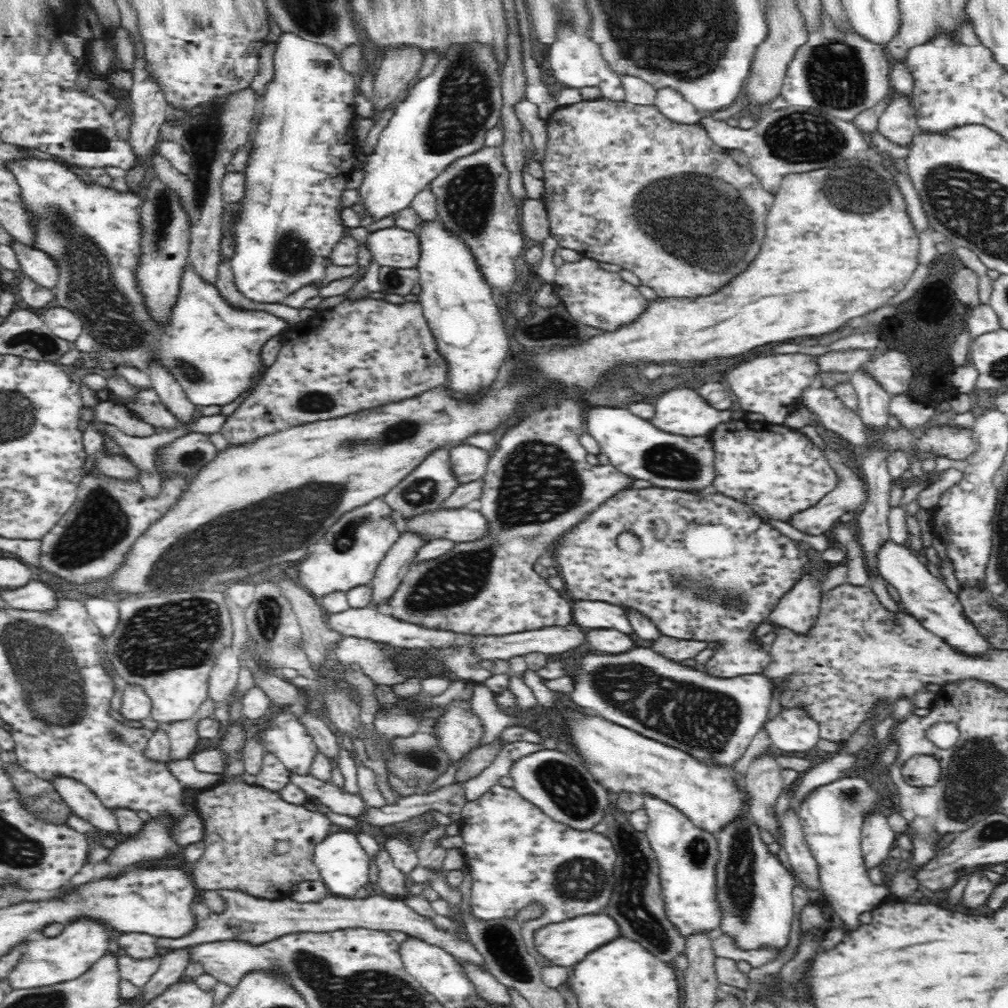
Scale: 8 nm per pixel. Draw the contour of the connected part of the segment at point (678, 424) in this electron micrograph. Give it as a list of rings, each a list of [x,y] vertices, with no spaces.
[[[678,388],[678,390],[670,390],[666,394],[662,394],[656,402],[656,412],[649,420],[656,428],[662,429],[664,432],[672,432],[682,436],[705,436],[709,435],[718,424],[731,421],[734,411],[742,410],[736,407],[732,410],[720,411],[714,406],[706,403],[702,396],[698,396],[694,390],[688,388]]]

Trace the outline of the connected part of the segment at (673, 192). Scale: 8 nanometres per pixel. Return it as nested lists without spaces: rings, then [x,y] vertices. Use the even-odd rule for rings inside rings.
[[[598,98],[588,102],[582,100],[565,107],[559,106],[547,118],[547,141],[546,154],[541,162],[545,184],[542,200],[547,208],[551,235],[558,241],[561,248],[575,250],[583,256],[618,265],[634,273],[640,279],[641,285],[652,288],[660,299],[710,296],[718,292],[722,286],[726,286],[732,280],[732,276],[744,272],[750,266],[750,262],[756,258],[764,238],[766,214],[770,210],[770,204],[774,202],[774,196],[762,186],[758,177],[754,176],[746,165],[742,166],[734,162],[728,152],[710,152],[710,158],[708,158],[708,146],[714,146],[714,144],[702,125],[674,124],[668,118],[664,118],[664,115],[660,114],[654,106],[634,106],[628,102],[610,102],[610,100]]]

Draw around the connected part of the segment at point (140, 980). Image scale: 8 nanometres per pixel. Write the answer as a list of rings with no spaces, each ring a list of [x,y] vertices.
[[[160,951],[158,956],[150,956],[150,958],[134,958],[128,954],[117,954],[115,952],[120,978],[132,982],[134,986],[144,986],[150,980],[150,976],[158,970],[163,959],[162,953],[165,951]]]

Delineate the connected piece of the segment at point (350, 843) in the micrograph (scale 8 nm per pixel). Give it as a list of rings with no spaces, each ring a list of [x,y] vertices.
[[[336,831],[328,835],[313,850],[313,863],[327,890],[332,895],[354,899],[354,894],[369,882],[369,856],[356,835],[348,831]]]

